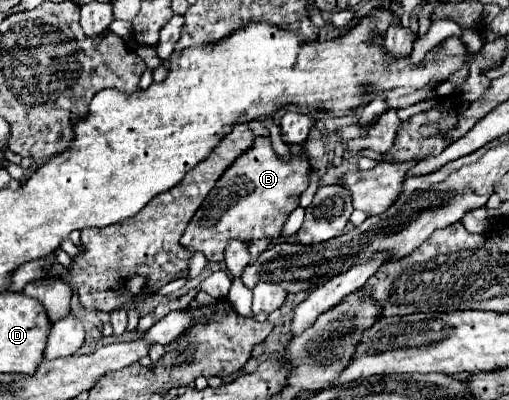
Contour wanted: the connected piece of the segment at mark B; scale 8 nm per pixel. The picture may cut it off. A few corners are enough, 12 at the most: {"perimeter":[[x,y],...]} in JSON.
{"perimeter":[[325,135],[283,161],[269,137],[225,169],[181,245],[221,261],[229,239],[275,241]]}

